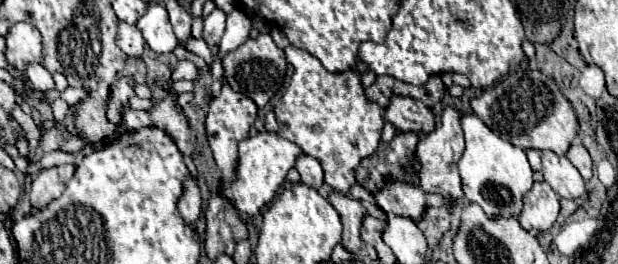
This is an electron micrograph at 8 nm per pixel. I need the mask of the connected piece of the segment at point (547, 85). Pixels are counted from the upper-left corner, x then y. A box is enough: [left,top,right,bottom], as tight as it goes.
[470,71,578,155]

